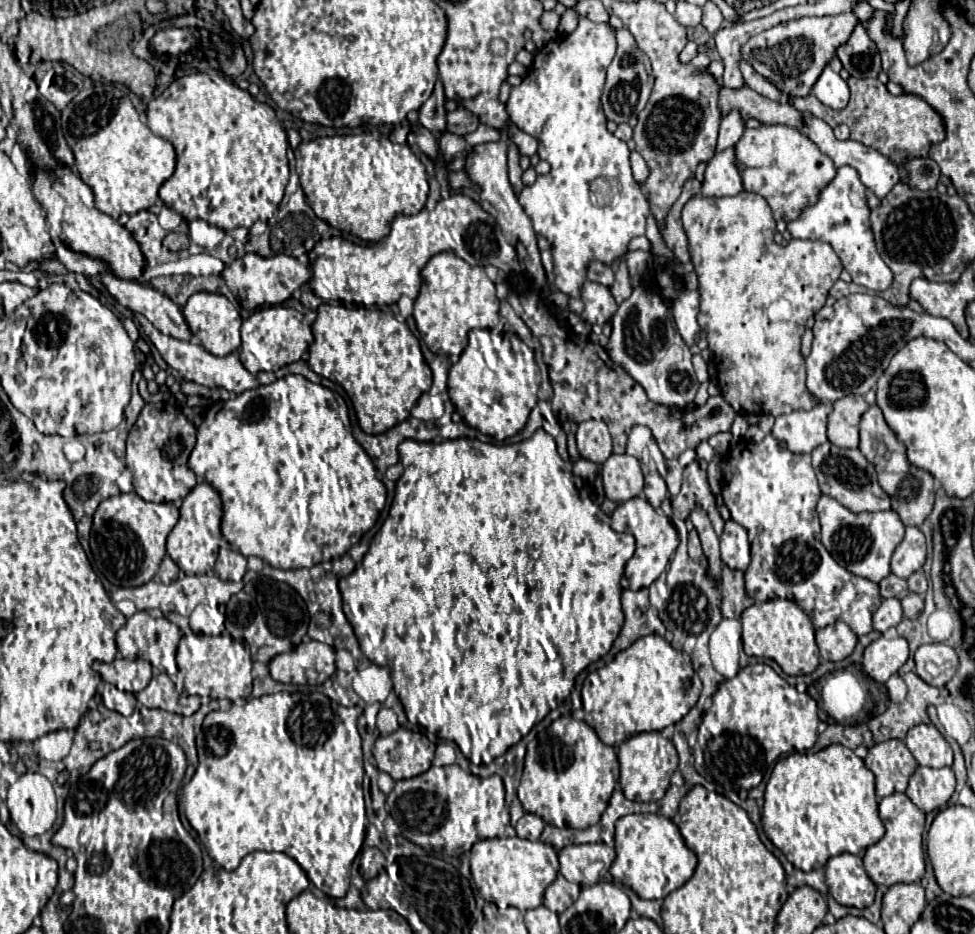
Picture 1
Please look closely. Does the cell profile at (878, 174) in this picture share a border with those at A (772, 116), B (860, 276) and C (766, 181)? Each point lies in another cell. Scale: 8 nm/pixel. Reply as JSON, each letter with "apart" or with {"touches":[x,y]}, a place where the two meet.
{"A":{"touches":[803,122]},"B":{"touches":[857,174]},"C":{"touches":[819,148]}}

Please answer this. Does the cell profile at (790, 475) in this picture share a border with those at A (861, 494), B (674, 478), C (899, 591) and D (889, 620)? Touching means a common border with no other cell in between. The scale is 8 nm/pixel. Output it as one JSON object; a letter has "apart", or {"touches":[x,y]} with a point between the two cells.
{"A":{"touches":[815,474]},"B":"apart","C":{"touches":[879,591]},"D":{"touches":[874,612]}}

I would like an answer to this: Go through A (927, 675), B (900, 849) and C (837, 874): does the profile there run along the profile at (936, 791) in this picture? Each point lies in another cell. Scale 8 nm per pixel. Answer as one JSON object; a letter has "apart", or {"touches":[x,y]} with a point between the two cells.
{"A":"apart","B":{"touches":[913,803]},"C":"apart"}

